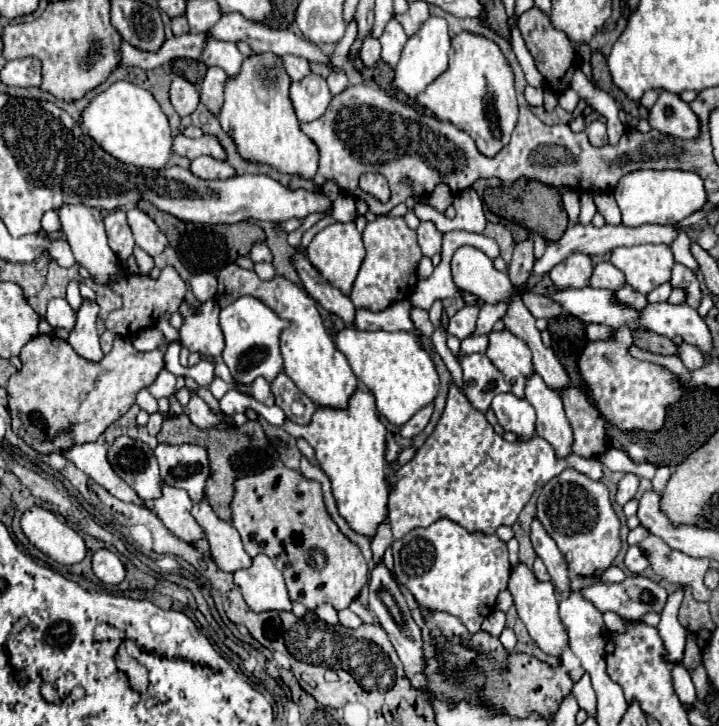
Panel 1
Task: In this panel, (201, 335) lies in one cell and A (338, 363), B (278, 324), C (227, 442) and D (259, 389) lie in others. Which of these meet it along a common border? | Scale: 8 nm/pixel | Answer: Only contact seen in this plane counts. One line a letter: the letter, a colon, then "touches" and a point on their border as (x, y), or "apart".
A: touches (217, 303)
B: touches (222, 332)
C: apart
D: apart

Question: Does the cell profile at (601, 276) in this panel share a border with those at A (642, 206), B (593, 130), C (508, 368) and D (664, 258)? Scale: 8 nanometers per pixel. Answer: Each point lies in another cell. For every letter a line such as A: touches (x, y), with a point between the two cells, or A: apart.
A: apart
B: apart
C: apart
D: touches (619, 270)

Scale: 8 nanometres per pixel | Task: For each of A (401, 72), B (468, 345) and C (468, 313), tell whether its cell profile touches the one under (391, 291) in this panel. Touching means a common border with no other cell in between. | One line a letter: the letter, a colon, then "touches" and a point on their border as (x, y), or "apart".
A: apart
B: apart
C: apart

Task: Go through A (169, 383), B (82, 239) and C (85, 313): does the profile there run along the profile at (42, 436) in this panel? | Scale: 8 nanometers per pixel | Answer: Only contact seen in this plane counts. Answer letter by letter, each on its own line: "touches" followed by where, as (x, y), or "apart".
A: touches (155, 378)
B: touches (124, 336)
C: touches (80, 356)

